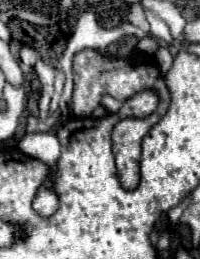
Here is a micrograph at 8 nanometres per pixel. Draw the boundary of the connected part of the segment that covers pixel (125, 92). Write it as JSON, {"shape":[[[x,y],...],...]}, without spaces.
{"shape":[[[85,50],[75,56],[73,70],[75,70],[75,92],[71,100],[73,102],[71,110],[77,118],[89,118],[97,108],[97,104],[101,102],[103,94],[109,94],[125,102],[143,90],[157,92],[159,96],[159,106],[155,110],[157,118],[161,118],[167,112],[169,92],[167,92],[167,86],[163,84],[163,76],[159,74],[157,64],[153,66],[153,60],[107,60],[107,58],[101,58],[101,54],[95,50]]]}

